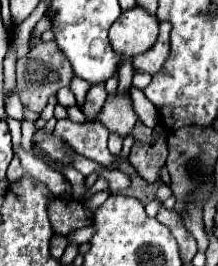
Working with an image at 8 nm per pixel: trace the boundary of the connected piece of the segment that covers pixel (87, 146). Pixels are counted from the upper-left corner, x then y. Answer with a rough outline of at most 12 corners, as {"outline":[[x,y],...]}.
{"outline":[[57,121],[55,131],[103,167],[117,159],[107,149],[101,123]]}

